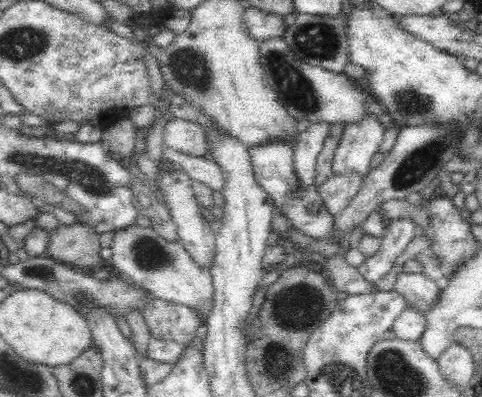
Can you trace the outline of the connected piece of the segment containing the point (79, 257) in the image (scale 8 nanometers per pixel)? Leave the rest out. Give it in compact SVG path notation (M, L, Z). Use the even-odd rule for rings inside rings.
M84 223L62 225L50 232L50 244L44 255L70 266L100 267L99 235Z

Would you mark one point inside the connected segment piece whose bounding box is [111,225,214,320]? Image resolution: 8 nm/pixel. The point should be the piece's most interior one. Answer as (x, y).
(164, 268)

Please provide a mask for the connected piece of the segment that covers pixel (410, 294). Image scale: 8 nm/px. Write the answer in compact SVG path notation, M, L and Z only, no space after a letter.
M402 272L393 288L399 292L408 302L409 306L415 306L423 312L428 312L430 306L440 298L441 283L432 280L425 272Z

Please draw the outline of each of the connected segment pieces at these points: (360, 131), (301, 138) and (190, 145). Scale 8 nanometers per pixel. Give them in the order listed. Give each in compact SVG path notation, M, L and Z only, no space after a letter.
M374 115L362 118L358 124L348 124L333 157L333 175L344 172L368 174L371 160L382 144L386 125L386 120Z
M326 122L310 123L305 132L299 134L294 145L294 171L296 177L304 187L312 187L315 165L323 150L325 140L330 135L330 128Z
M168 117L163 130L163 145L189 156L202 157L207 150L207 136L200 124Z

